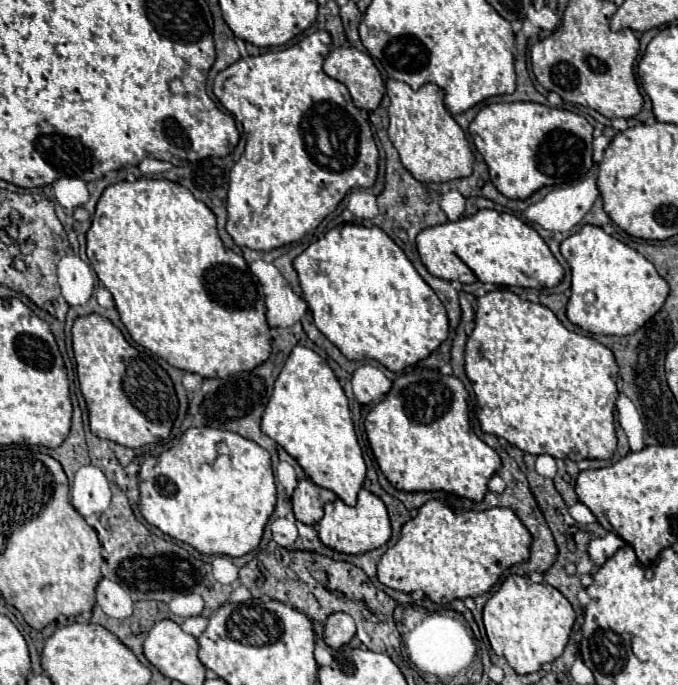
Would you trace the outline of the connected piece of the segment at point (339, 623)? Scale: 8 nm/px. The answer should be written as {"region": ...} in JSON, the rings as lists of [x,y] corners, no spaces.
{"region":[[[335,612],[329,616],[325,624],[325,642],[331,648],[341,648],[349,644],[349,640],[355,636],[355,620],[345,612]]]}

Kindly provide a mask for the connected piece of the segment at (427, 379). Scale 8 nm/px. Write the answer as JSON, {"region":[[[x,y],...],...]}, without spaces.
{"region":[[[415,366],[393,382],[389,394],[377,406],[373,406],[365,418],[365,430],[371,450],[381,472],[391,484],[405,492],[445,490],[475,502],[481,502],[485,498],[487,482],[501,468],[501,458],[471,430],[467,396],[469,394],[457,376],[443,376],[439,370],[433,368]]]}

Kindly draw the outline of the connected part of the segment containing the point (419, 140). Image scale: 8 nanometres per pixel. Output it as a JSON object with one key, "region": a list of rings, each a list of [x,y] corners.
{"region":[[[387,80],[389,106],[389,138],[401,156],[403,166],[419,182],[447,182],[465,178],[473,172],[473,152],[469,142],[443,106],[445,92],[437,84],[425,84],[419,90],[411,90],[405,82]]]}

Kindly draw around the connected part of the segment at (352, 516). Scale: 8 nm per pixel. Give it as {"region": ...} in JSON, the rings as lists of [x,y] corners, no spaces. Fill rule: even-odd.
{"region":[[[361,488],[357,506],[353,506],[353,508],[347,506],[339,498],[335,502],[325,504],[325,516],[317,524],[317,532],[319,532],[321,542],[325,546],[331,546],[337,552],[363,554],[363,552],[383,546],[391,538],[391,522],[389,522],[389,514],[387,514],[383,500],[379,496],[375,496],[373,492]]]}

